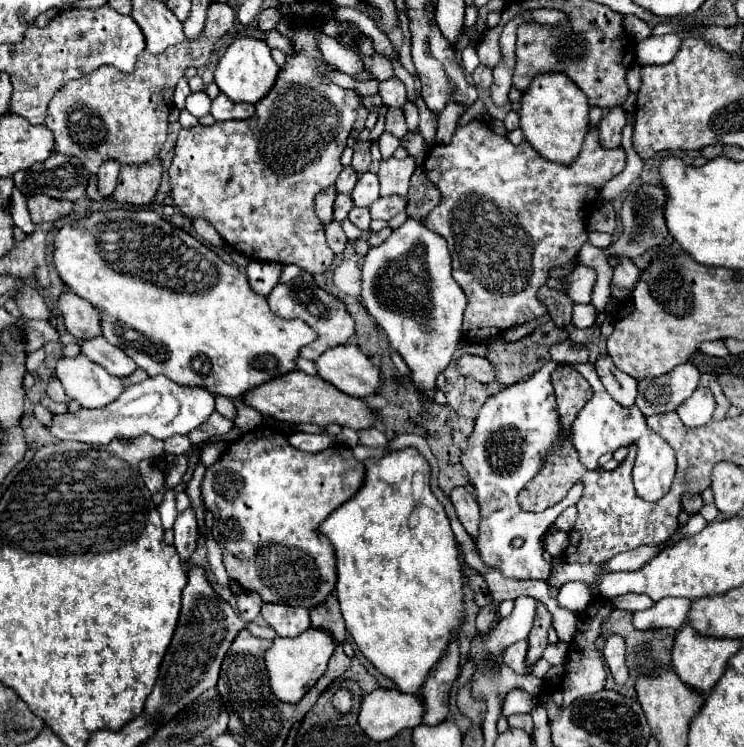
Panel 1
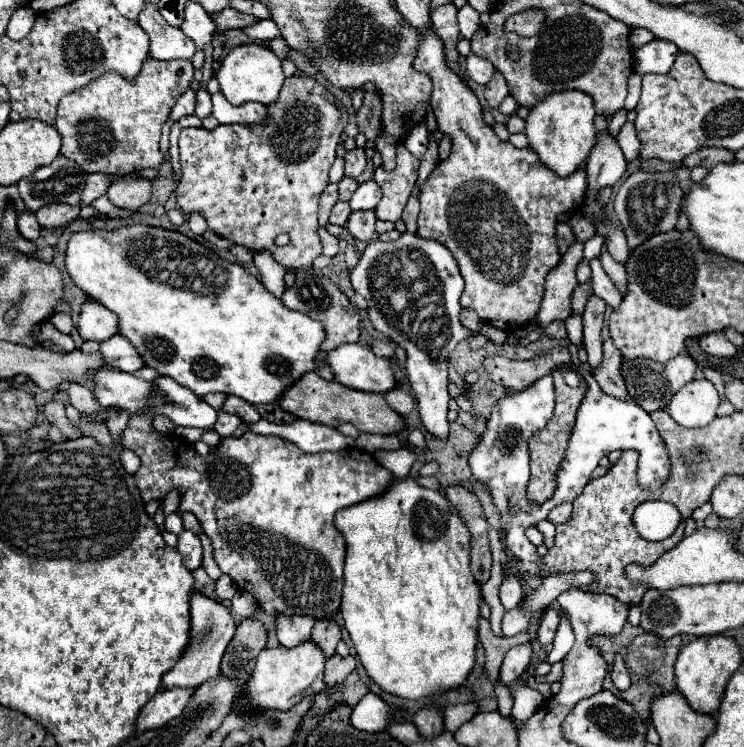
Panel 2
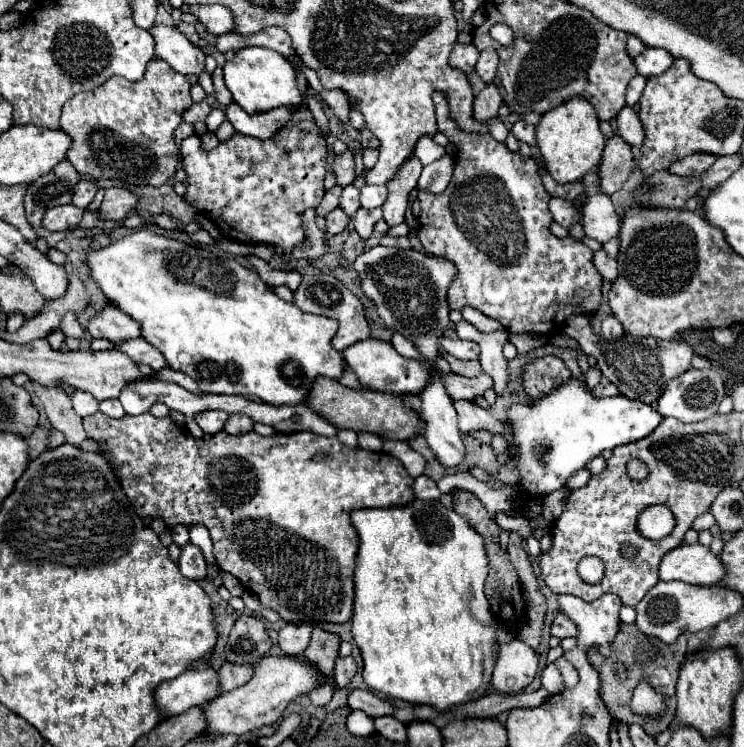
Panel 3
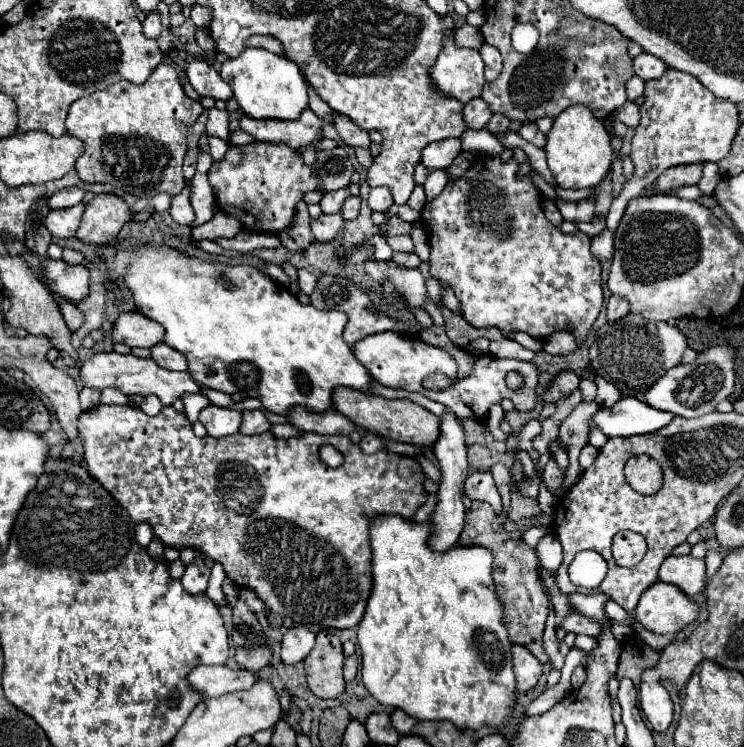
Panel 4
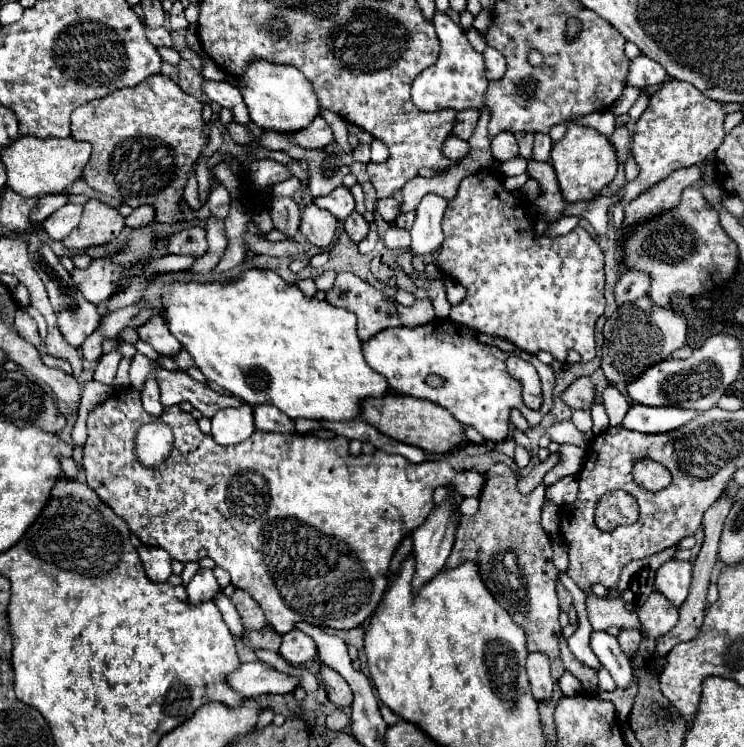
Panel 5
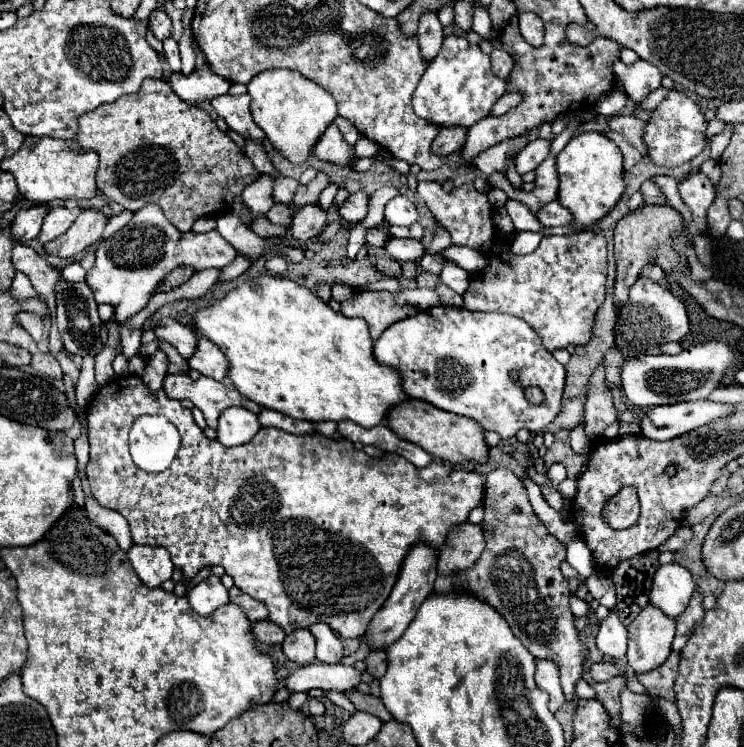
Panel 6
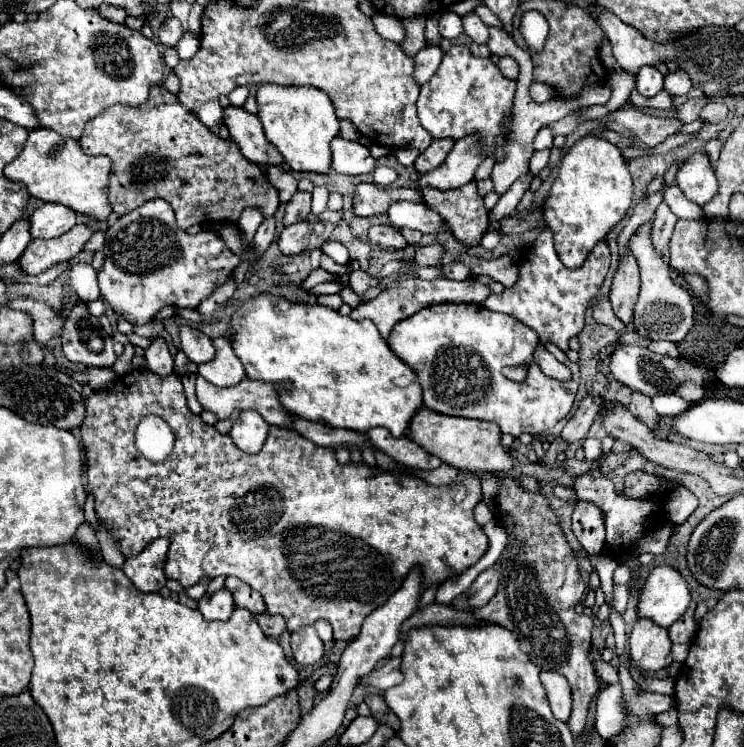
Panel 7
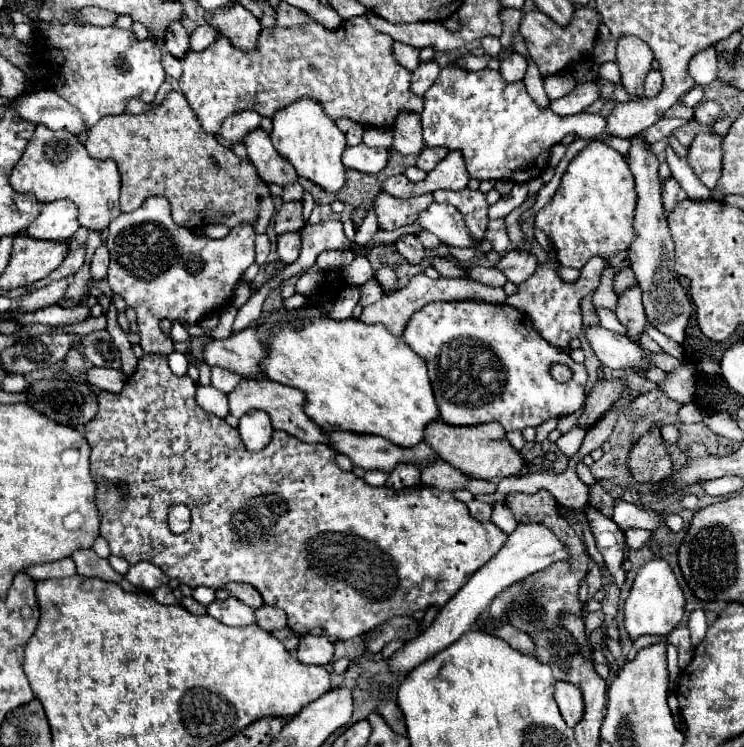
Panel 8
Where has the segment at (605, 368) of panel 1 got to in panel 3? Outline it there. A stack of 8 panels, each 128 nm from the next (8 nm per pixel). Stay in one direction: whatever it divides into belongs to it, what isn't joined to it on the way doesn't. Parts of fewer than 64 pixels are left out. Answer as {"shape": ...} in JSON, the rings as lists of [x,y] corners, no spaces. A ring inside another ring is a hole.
{"shape":[[[612,314],[602,320],[602,336],[606,340],[618,340],[622,334],[624,334],[624,330],[620,328],[620,322]],[[600,380],[600,384],[592,392],[596,396],[616,396],[618,394],[618,388],[612,382],[608,382],[608,380]]]}

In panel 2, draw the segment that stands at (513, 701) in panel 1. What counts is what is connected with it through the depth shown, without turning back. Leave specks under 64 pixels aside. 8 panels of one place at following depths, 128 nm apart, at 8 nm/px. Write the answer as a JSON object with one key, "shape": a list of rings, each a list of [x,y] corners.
{"shape":[[[534,662],[524,670],[524,674],[522,674],[518,680],[514,680],[514,682],[508,686],[508,690],[510,690],[512,698],[514,698],[512,716],[514,716],[518,722],[526,722],[526,720],[540,708],[540,704],[542,704],[540,692],[534,690],[534,688],[530,688],[528,682],[526,682],[530,672],[534,672]]]}

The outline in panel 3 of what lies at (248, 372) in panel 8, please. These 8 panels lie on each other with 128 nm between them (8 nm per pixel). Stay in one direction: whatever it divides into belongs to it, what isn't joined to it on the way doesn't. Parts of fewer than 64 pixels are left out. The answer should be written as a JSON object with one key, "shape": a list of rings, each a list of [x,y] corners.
{"shape":[[[112,304],[104,306],[96,316],[90,318],[86,332],[92,338],[106,338],[110,342],[122,342],[140,336],[140,326]]]}

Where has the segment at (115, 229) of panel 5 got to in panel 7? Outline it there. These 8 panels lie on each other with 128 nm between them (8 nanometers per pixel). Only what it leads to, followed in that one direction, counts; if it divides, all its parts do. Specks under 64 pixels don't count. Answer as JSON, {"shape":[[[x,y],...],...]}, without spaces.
{"shape":[[[76,224],[64,236],[52,240],[32,240],[20,256],[20,266],[24,268],[24,272],[40,272],[58,262],[68,262],[84,250],[84,244],[92,234],[94,230],[86,224]]]}

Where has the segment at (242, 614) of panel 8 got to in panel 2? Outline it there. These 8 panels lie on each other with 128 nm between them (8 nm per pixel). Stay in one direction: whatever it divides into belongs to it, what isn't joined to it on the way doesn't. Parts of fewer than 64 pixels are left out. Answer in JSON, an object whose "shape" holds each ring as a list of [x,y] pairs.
{"shape":[[[182,530],[178,534],[178,552],[182,554],[184,558],[184,566],[188,570],[196,570],[200,564],[202,564],[202,546],[200,546],[200,540],[198,536],[192,532],[192,530]]]}

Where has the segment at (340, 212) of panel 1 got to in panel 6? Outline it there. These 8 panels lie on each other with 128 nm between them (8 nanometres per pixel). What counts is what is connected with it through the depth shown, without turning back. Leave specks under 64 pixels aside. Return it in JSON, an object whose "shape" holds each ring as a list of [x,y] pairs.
{"shape":[[[316,204],[302,206],[300,210],[294,212],[292,220],[292,238],[298,242],[306,242],[308,238],[316,238],[326,230],[326,210],[322,210]]]}

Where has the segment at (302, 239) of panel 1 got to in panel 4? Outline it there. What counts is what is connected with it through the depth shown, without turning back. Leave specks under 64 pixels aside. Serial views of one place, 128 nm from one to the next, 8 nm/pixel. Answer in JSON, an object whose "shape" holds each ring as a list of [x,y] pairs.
{"shape":[[[252,142],[246,146],[230,144],[226,156],[212,162],[208,182],[220,210],[236,216],[244,230],[268,234],[280,234],[286,230],[296,214],[296,204],[306,192],[314,192],[318,188],[318,178],[302,160],[302,154],[288,148],[284,142]]]}

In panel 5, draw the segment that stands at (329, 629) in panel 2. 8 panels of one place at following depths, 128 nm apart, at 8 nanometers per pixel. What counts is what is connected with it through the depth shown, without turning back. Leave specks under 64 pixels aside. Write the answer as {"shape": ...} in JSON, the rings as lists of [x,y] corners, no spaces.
{"shape":[[[320,664],[318,676],[320,676],[320,680],[322,680],[320,684],[332,704],[336,704],[338,708],[352,704],[352,690],[348,688],[348,682],[338,672],[334,672],[330,666]]]}

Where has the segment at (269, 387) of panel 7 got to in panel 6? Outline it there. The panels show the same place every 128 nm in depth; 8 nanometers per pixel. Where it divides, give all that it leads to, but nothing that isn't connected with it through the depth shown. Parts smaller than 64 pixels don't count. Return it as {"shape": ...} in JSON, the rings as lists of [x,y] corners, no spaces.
{"shape":[[[168,374],[162,390],[172,400],[190,400],[204,414],[210,428],[216,428],[216,420],[224,408],[240,406],[256,414],[262,410],[262,406],[256,406],[252,400],[240,396],[232,384],[216,382],[214,378],[202,376],[192,380],[188,374]]]}

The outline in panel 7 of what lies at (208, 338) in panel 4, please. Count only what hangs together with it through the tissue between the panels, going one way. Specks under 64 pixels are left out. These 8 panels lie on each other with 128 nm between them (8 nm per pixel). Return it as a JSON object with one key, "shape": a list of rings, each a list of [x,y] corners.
{"shape":[[[258,294],[246,300],[230,318],[228,340],[234,354],[244,364],[246,378],[268,384],[290,382],[288,390],[278,392],[278,400],[294,416],[328,424],[332,428],[348,428],[358,432],[382,426],[394,436],[402,436],[408,430],[410,418],[422,406],[422,388],[416,374],[408,370],[402,360],[398,360],[370,320],[356,322],[350,320],[350,316],[342,316],[320,304],[290,302],[282,296]]]}

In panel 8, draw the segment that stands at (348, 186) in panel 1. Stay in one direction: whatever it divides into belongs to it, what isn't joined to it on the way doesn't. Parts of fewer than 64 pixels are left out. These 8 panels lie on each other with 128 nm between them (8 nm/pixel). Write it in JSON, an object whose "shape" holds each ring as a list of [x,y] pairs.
{"shape":[[[406,234],[406,236],[398,238],[398,240],[394,242],[394,246],[396,246],[396,250],[402,254],[402,258],[404,258],[406,262],[410,262],[410,264],[420,264],[420,260],[424,258],[424,246],[416,240],[416,236]]]}

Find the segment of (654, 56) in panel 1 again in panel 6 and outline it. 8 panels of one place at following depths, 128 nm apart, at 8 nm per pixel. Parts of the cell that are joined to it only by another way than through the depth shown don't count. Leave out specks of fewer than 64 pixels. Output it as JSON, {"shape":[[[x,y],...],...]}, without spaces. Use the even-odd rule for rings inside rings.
{"shape":[[[618,60],[614,72],[616,72],[618,82],[624,88],[628,88],[626,94],[630,96],[632,102],[642,100],[648,92],[660,88],[660,82],[662,82],[660,70],[646,60],[638,60],[636,64],[630,64],[630,66]],[[630,88],[636,88],[636,90],[630,90]]]}

